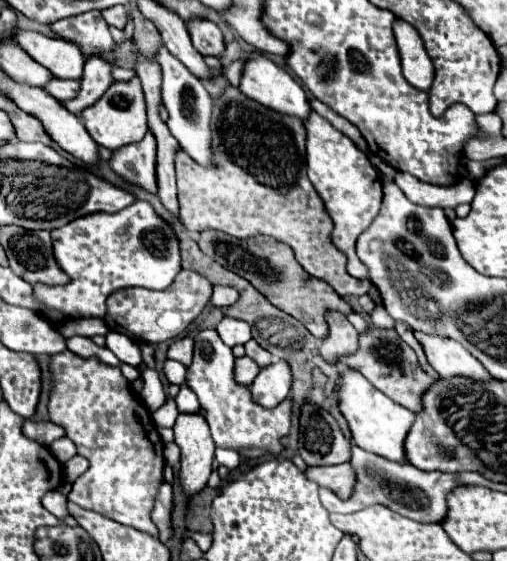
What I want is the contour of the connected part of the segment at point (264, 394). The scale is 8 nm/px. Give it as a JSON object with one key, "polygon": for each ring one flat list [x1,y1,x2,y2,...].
{"polygon":[[276,361,256,375,254,383,250,385,252,399,264,409,274,409,288,397,290,385,292,385,290,367,282,361]]}

